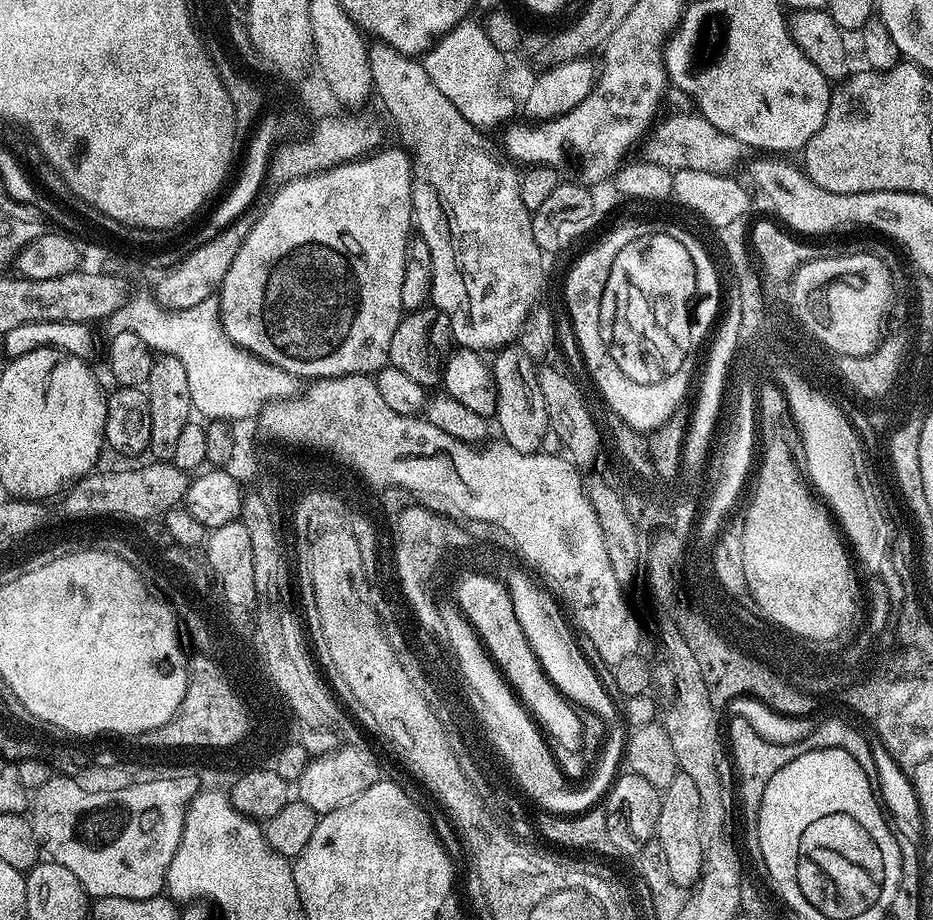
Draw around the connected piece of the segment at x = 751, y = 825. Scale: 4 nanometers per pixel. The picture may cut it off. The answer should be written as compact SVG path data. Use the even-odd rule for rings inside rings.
M732 716L729 721L729 724L728 721L726 724L726 744L727 747L728 744L732 747L732 760L736 763L736 776L740 779L740 796L744 799L744 824L748 827L748 836L754 838L758 834L758 810L762 806L762 794L766 790L766 782L770 782L770 778L774 778L774 774L778 774L782 766L794 762L794 758L802 758L802 754L818 750L816 744L824 744L824 728L817 723L812 733L802 738L802 742L775 744L766 742L766 738L762 738L758 730L754 730L754 726L746 722L746 718Z

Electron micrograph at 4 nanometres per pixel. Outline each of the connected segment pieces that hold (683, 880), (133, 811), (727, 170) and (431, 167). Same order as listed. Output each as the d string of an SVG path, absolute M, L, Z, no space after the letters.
M677 772L673 782L663 791L659 812L659 826L656 838L665 854L667 879L682 887L691 889L700 881L704 869L704 813L701 810L701 799L698 786L691 781L690 775Z
M56 775L52 779L47 780L42 787L35 789L34 795L30 800L30 819L32 829L36 832L36 839L40 841L40 847L45 853L48 852L53 861L62 866L66 866L66 870L70 870L70 874L74 874L74 878L78 878L78 882L82 882L84 891L89 897L113 896L114 898L134 898L141 900L142 898L150 898L151 896L161 895L165 891L166 881L168 879L168 867L174 858L174 850L178 850L178 842L182 838L182 830L184 829L184 819L186 818L186 810L188 803L193 800L196 793L201 791L202 783L197 777L180 777L180 778L162 778L159 783L140 784L139 787L128 787L128 792L124 795L121 792L106 791L99 794L90 794L81 791L76 784L68 783L67 780L59 780Z
M699 114L669 115L667 119L661 119L652 130L643 145L643 148L645 147L642 152L643 159L663 168L669 168L672 173L678 170L702 170L706 174L718 176L735 173L734 170L739 166L740 159L746 155L744 144L738 142L738 138L730 138L730 134L722 134L718 126L714 126L705 116Z
M379 42L373 43L368 50L368 61L372 63L372 86L375 95L380 95L380 100L384 103L384 108L388 111L388 116L392 119L392 124L396 127L396 132L400 135L399 143L405 152L408 153L412 161L412 214L418 234L430 246L430 258L436 256L436 266L432 269L432 299L431 303L446 318L450 318L453 341L460 348L470 348L473 352L481 354L492 354L501 348L507 348L519 337L520 328L526 322L527 316L533 308L537 307L540 291L544 288L544 260L545 253L540 251L538 242L534 242L534 230L532 229L532 212L529 211L522 202L520 193L521 177L518 172L511 168L511 163L503 164L496 157L496 152L492 149L492 144L487 140L485 133L479 128L475 128L462 114L458 114L458 106L430 82L430 74L426 74L423 63L419 59L402 55L402 53L389 47L388 44Z

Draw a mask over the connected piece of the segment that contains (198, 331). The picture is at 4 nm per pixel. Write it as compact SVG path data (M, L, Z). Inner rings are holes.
M133 295L127 303L118 306L114 314L108 316L106 327L109 337L127 332L138 334L138 338L142 338L142 342L146 342L146 346L150 346L153 353L176 356L177 360L182 362L189 378L193 409L208 416L209 421L233 422L232 420L248 420L251 416L252 419L259 417L260 409L266 402L273 398L287 397L295 389L292 387L298 384L297 377L266 362L253 352L223 352L219 348L222 336L216 329L220 328L220 302L216 298L198 302L198 306L176 310L164 308L151 295ZM175 328L192 328L188 332L188 352L178 351L172 345L172 331ZM208 328L214 328L217 333Z

